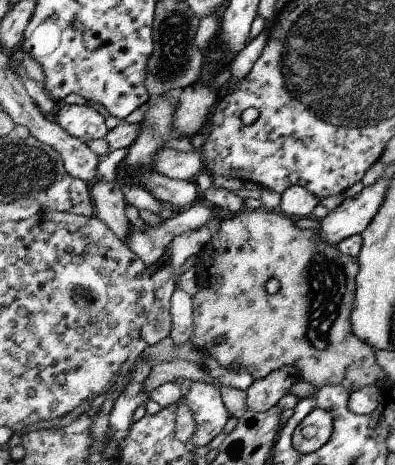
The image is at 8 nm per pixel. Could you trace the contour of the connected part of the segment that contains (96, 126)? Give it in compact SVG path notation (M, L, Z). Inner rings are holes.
M65 104L56 117L60 127L84 142L105 137L109 130L104 120L105 117L90 104Z

